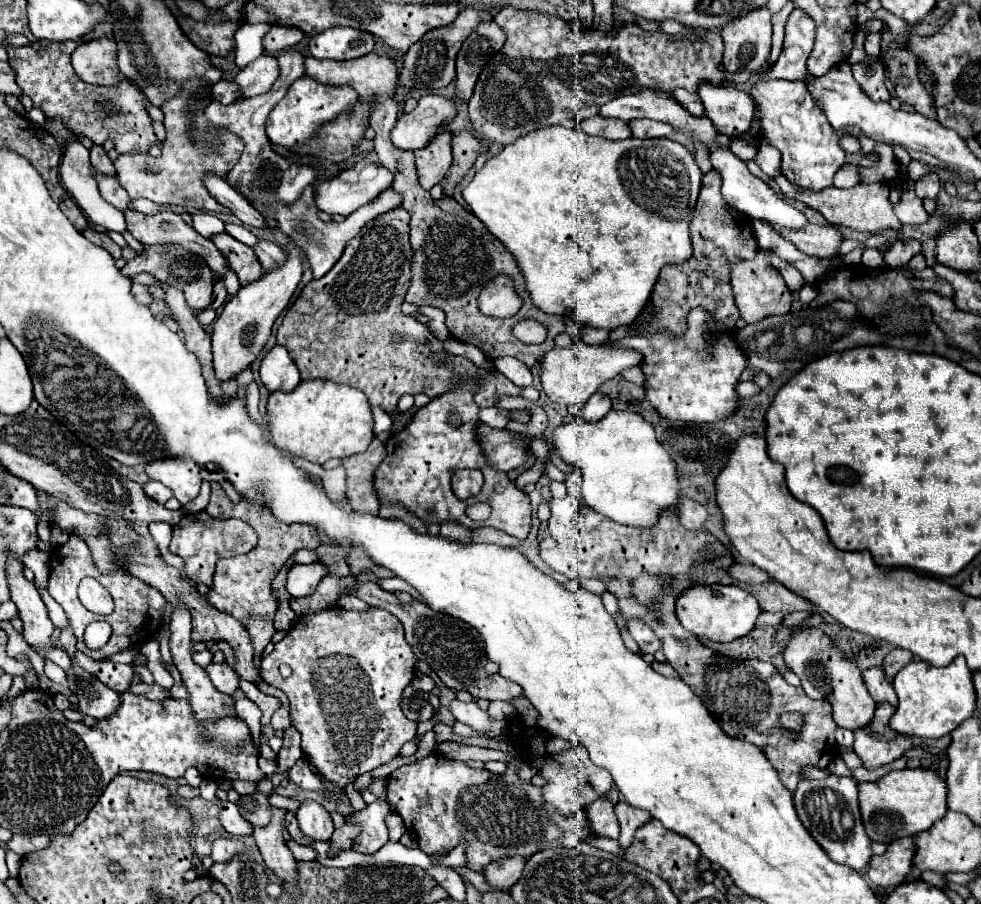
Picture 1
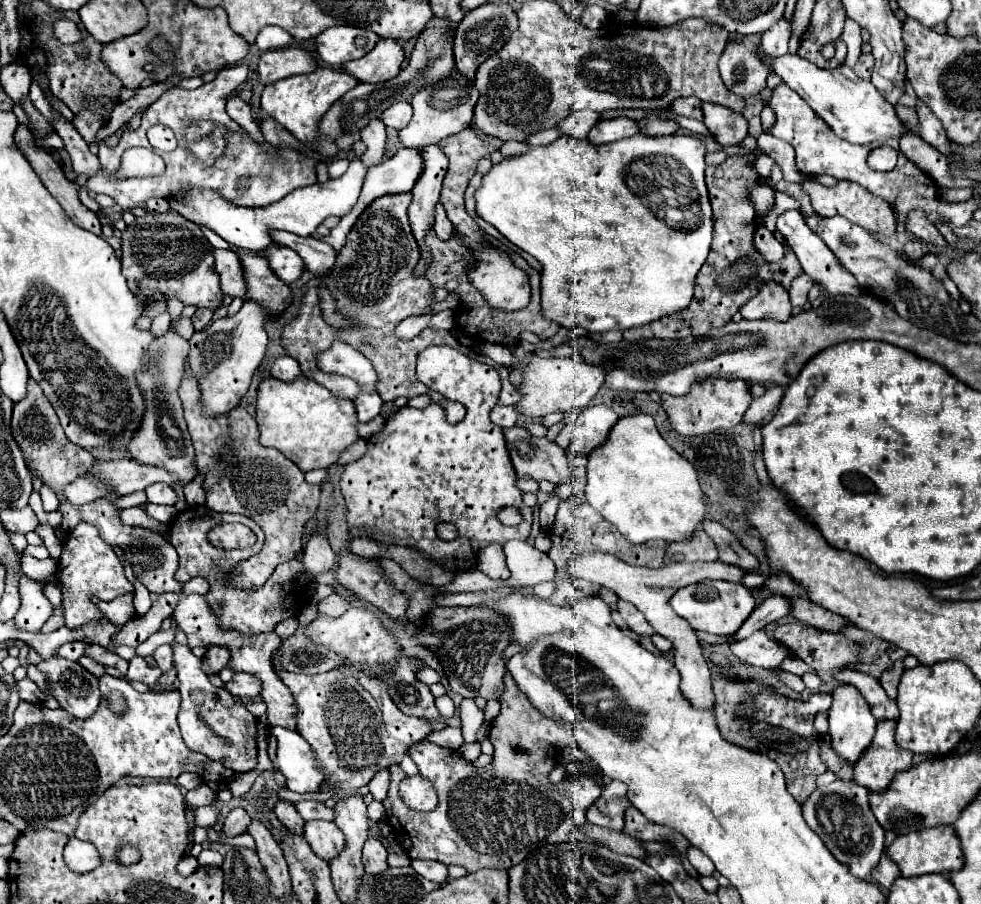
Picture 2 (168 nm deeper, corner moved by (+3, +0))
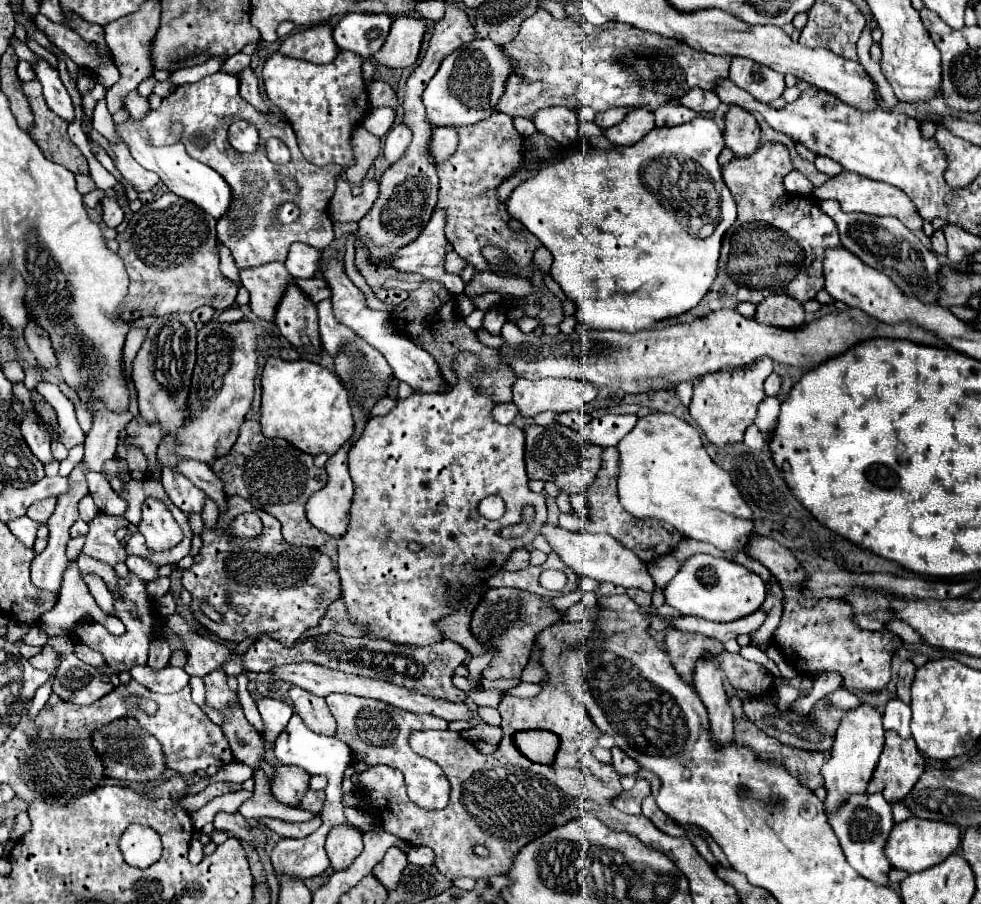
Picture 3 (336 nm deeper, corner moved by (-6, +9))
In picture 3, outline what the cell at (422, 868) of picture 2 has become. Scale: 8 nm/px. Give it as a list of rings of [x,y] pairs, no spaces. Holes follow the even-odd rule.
[[[412,846],[406,856],[408,856],[408,862],[410,862],[410,864],[420,864],[420,866],[424,866],[424,864],[432,864],[432,862],[434,862],[434,854],[432,854],[432,850],[428,850],[428,848]]]

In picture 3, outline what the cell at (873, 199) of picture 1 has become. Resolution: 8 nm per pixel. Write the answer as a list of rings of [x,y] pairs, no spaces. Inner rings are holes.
[[[840,172],[838,176],[830,178],[828,182],[824,182],[822,186],[814,188],[814,196],[818,200],[838,200],[844,212],[864,212],[864,214],[872,214],[872,216],[894,216],[900,222],[904,222],[904,226],[912,232],[922,230],[922,216],[918,214],[914,202],[900,190],[894,188],[886,182],[876,182],[876,180],[868,180],[864,176],[858,176],[854,172]]]

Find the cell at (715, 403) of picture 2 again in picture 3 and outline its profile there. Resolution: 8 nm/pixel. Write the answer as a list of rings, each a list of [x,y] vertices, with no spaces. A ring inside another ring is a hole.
[[[764,356],[764,358],[758,358],[758,362],[744,368],[736,366],[736,368],[718,370],[716,374],[706,374],[702,384],[694,386],[690,414],[710,442],[714,442],[716,446],[742,442],[746,428],[756,418],[758,404],[766,396],[762,384],[770,374],[772,374],[772,358]]]

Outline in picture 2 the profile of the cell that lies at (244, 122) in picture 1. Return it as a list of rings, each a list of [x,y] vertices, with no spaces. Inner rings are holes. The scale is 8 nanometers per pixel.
[[[343,157],[343,159],[333,159],[329,161],[329,179],[335,179],[335,177],[341,177],[349,167],[349,161]]]

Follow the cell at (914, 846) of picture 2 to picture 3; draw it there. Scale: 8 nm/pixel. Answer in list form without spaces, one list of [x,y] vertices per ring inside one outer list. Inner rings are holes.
[[[908,818],[904,822],[898,822],[892,826],[892,832],[886,840],[886,858],[892,864],[892,868],[904,870],[908,874],[920,872],[924,868],[940,864],[948,854],[954,854],[960,846],[960,828],[958,826],[948,826],[946,822],[934,822],[934,820],[924,820],[924,818]]]

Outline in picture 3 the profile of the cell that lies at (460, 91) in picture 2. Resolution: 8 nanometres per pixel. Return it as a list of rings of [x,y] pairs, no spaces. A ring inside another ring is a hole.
[[[490,38],[472,40],[468,46],[448,54],[434,78],[428,82],[424,90],[424,106],[428,114],[428,122],[434,126],[470,126],[484,118],[488,118],[502,94],[506,80],[512,76],[514,64],[512,58],[504,54],[504,48],[494,44]]]

